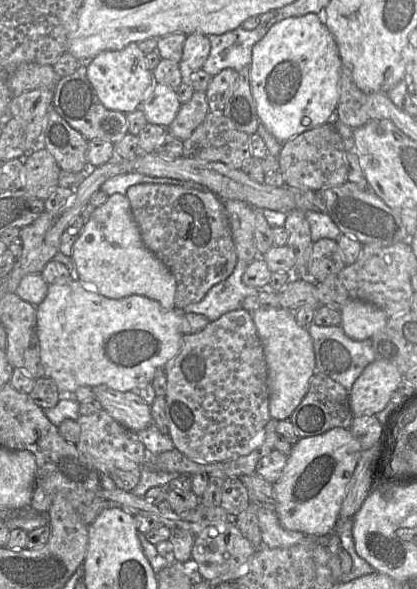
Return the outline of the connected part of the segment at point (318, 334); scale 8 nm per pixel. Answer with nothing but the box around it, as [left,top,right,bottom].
[307,323,376,391]

